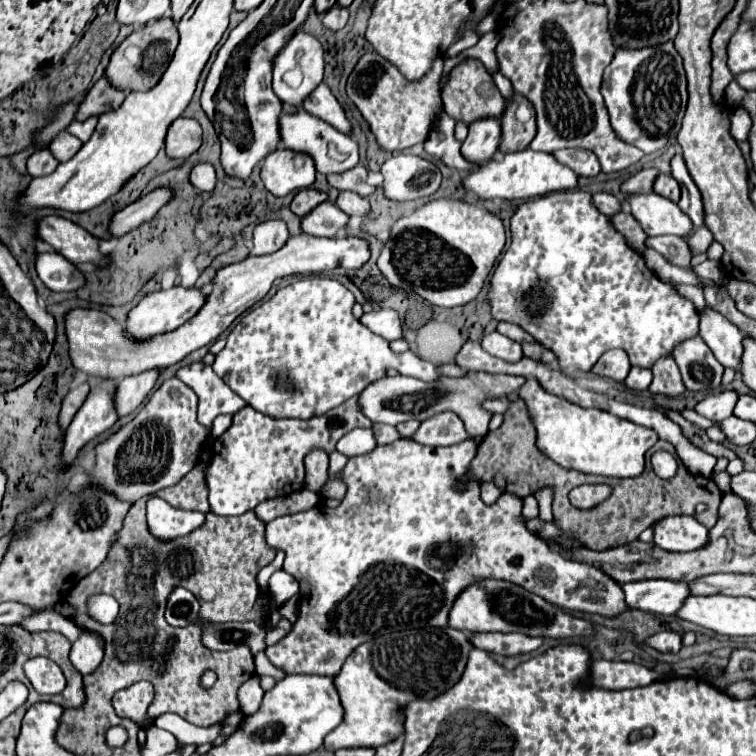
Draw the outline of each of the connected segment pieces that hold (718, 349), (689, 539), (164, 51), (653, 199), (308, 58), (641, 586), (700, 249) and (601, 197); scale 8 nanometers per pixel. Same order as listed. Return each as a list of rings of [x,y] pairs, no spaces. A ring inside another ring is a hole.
[[[704,309],[700,317],[700,337],[712,349],[714,357],[718,359],[718,363],[722,363],[722,367],[740,373],[740,351],[744,351],[744,335],[738,331],[736,325],[726,321],[720,313]]]
[[[692,516],[664,517],[654,525],[654,545],[664,551],[696,551],[706,547],[708,539],[708,529]]]
[[[166,17],[166,19],[156,19],[154,23],[144,25],[142,31],[136,31],[128,35],[112,53],[110,65],[106,67],[106,77],[112,81],[114,87],[124,89],[124,91],[148,91],[152,89],[162,73],[166,71],[174,51],[178,45],[178,27],[176,23]]]
[[[634,195],[628,199],[628,205],[630,213],[648,235],[676,235],[684,239],[694,231],[688,215],[684,215],[684,211],[680,211],[674,201],[662,195]]]
[[[302,29],[290,39],[290,43],[278,53],[274,61],[274,93],[288,105],[300,109],[300,103],[322,83],[322,73],[324,73],[324,49],[320,41]],[[296,79],[296,81],[290,81]]]
[[[648,579],[622,585],[626,593],[626,603],[632,609],[654,615],[674,615],[682,601],[688,597],[688,585],[682,581]]]
[[[706,227],[696,229],[690,237],[688,237],[688,247],[692,251],[692,255],[700,255],[706,251],[706,247],[712,243],[712,233]]]
[[[594,193],[592,195],[592,201],[598,207],[598,211],[602,211],[608,217],[612,217],[614,213],[618,213],[620,207],[622,207],[620,201],[614,195],[610,195],[610,193]]]

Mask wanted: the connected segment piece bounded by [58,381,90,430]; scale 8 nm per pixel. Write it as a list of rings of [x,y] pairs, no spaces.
[[[88,381],[83,382],[69,391],[62,402],[58,423],[61,430],[65,430],[71,423],[74,415],[85,401],[88,393],[90,392],[90,385]]]

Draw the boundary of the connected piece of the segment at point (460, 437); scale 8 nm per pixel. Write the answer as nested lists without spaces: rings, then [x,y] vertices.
[[[444,411],[440,415],[434,415],[432,419],[422,421],[418,431],[414,433],[414,441],[420,445],[454,445],[464,441],[466,437],[468,435],[462,419],[452,411]]]

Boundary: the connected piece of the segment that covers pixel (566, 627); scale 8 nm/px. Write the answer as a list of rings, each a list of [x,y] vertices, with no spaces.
[[[496,579],[480,581],[478,585],[472,585],[466,591],[462,591],[460,597],[454,601],[454,607],[448,617],[448,625],[468,633],[490,633],[490,631],[524,633],[530,637],[554,637],[554,639],[596,635],[594,625],[590,621],[574,617],[514,583],[496,581]]]

